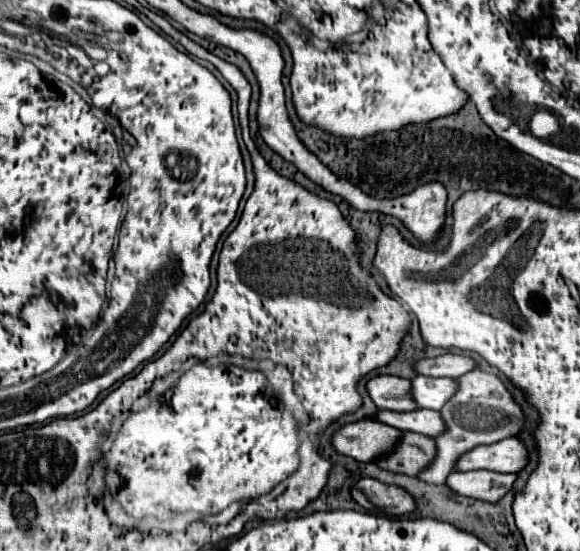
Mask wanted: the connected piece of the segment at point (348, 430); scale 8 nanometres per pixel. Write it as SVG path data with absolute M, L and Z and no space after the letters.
M360 419L360 421L346 423L340 429L336 429L330 443L340 455L354 457L356 461L374 461L378 455L384 455L384 453L392 451L396 441L400 439L400 435L402 435L402 431L398 431L398 429L390 427L390 425L384 425L384 423L376 421L376 419Z

